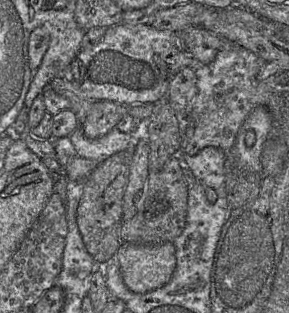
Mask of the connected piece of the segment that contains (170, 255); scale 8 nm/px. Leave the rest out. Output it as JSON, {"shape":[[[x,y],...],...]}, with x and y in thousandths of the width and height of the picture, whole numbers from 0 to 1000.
{"shape":[[[422,776],[398,824],[429,907],[471,939],[571,914],[609,853],[599,776],[547,783]]]}

